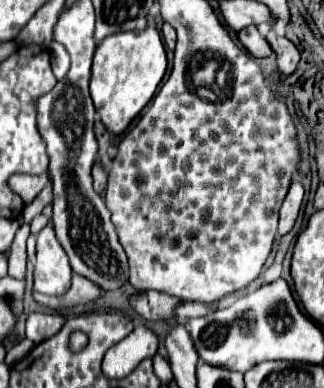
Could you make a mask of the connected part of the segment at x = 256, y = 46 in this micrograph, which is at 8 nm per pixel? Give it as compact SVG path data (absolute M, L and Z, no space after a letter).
M249 25L247 29L241 29L237 31L237 37L241 41L241 45L249 51L249 55L253 57L269 57L273 51L271 47L267 45L267 41L259 35L257 27L255 25Z

